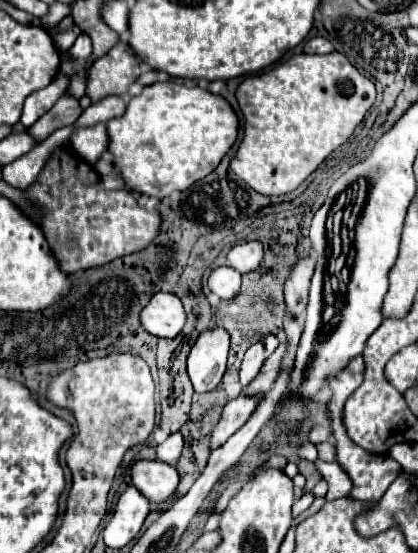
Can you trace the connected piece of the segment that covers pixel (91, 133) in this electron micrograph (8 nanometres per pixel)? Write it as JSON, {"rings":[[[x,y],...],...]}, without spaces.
{"rings":[[[96,124],[94,128],[78,128],[70,134],[70,144],[78,156],[94,164],[100,158],[100,154],[108,148],[106,124]]]}

